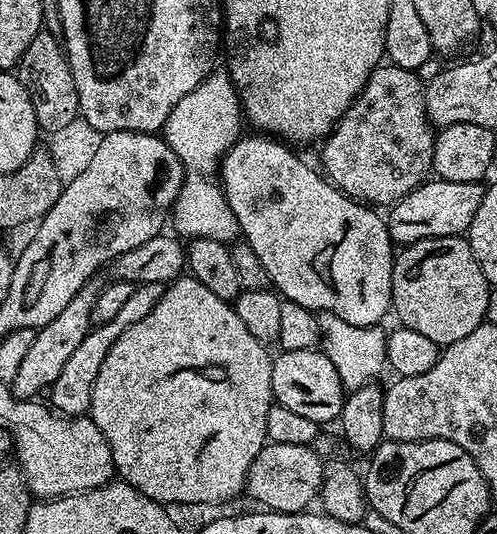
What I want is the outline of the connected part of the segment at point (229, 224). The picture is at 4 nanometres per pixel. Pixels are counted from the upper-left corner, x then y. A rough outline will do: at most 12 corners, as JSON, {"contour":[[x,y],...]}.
{"contour":[[211,71],[164,128],[182,163],[172,227],[230,245],[219,179],[244,131],[240,92]]}

